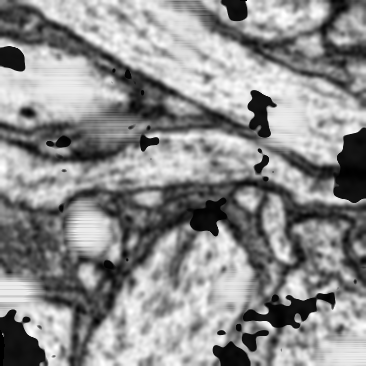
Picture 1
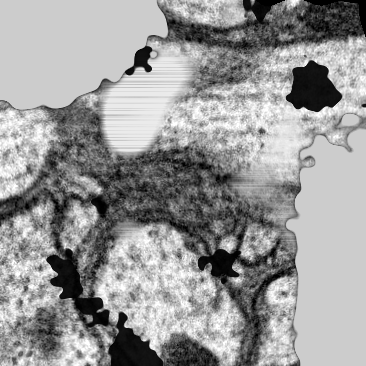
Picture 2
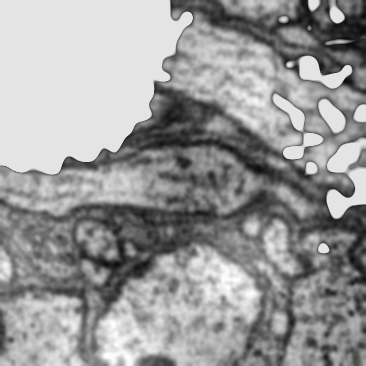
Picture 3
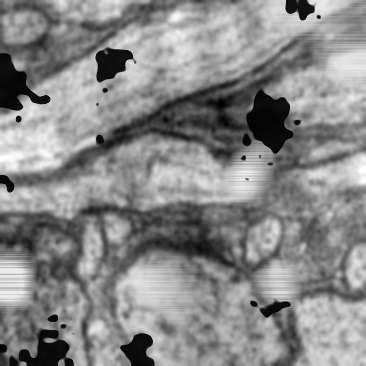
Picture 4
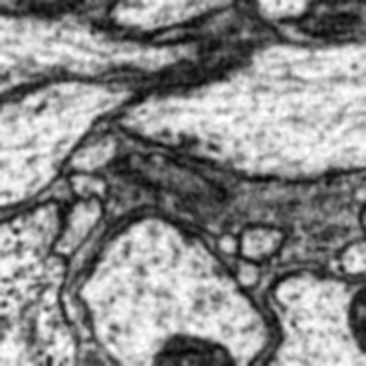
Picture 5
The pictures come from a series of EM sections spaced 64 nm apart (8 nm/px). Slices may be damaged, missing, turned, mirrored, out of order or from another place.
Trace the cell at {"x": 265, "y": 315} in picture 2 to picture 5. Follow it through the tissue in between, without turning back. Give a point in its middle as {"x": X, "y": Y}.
{"x": 361, "y": 331}

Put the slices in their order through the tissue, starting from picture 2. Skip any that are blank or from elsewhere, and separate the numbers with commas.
2, 5, 3, 1, 4

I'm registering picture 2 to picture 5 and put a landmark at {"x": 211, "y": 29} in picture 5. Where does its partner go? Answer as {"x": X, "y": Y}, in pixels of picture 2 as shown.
{"x": 224, "y": 42}

